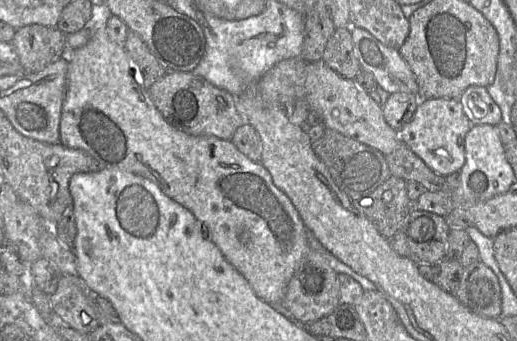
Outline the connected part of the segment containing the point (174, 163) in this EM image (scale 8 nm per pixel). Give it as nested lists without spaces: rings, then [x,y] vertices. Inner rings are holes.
[[[105,21],[100,26],[95,26],[93,35],[85,46],[68,52],[67,59],[66,93],[59,125],[60,143],[68,148],[81,149],[88,152],[99,163],[101,168],[117,169],[153,181],[164,194],[187,208],[196,219],[206,225],[209,231],[209,240],[219,248],[224,258],[245,278],[261,300],[268,304],[282,302],[290,279],[309,253],[310,247],[307,241],[306,227],[298,211],[288,196],[273,183],[269,171],[261,163],[253,162],[246,157],[230,140],[223,140],[215,136],[192,136],[165,121],[149,97],[147,89],[143,86],[140,69],[131,62],[123,45],[111,41],[108,37]]]

